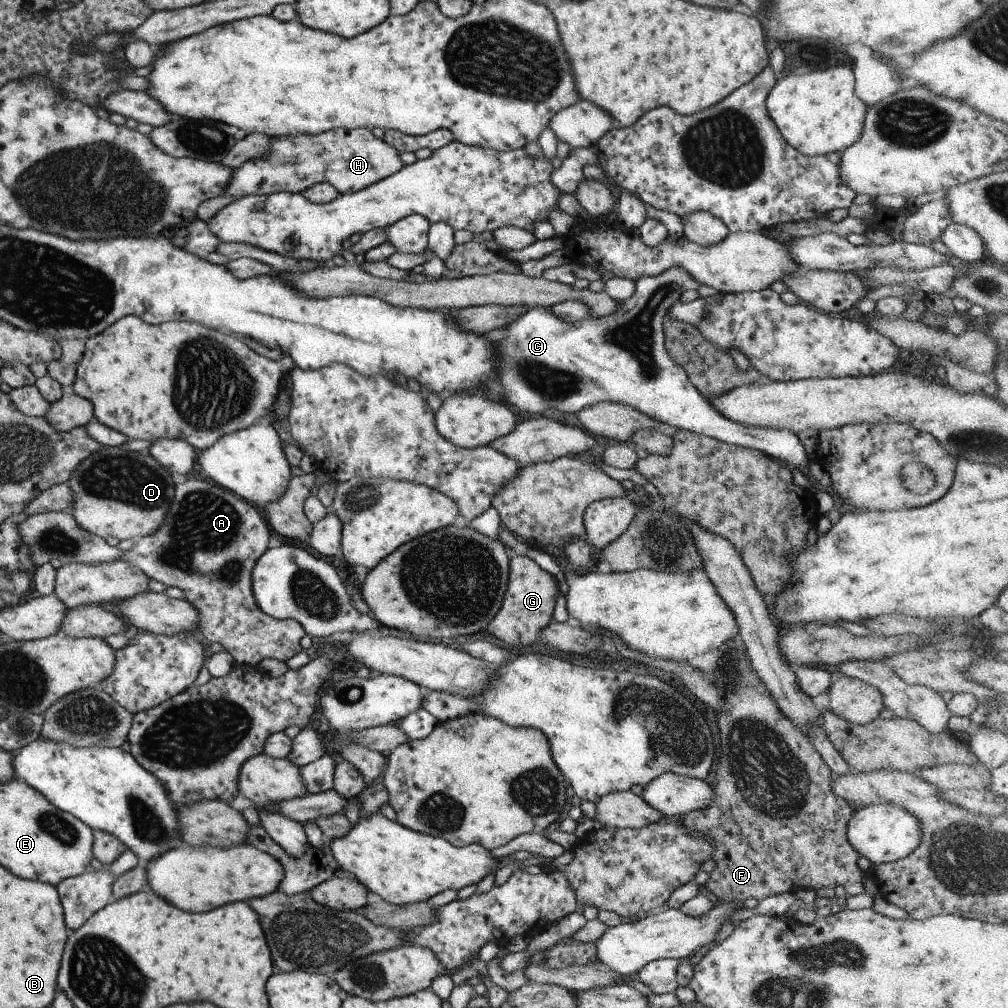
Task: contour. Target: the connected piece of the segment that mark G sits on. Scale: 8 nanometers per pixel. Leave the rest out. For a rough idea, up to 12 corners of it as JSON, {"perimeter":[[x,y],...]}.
{"perimeter":[[512,554],[507,591],[487,626],[519,648],[554,620],[556,577]]}

